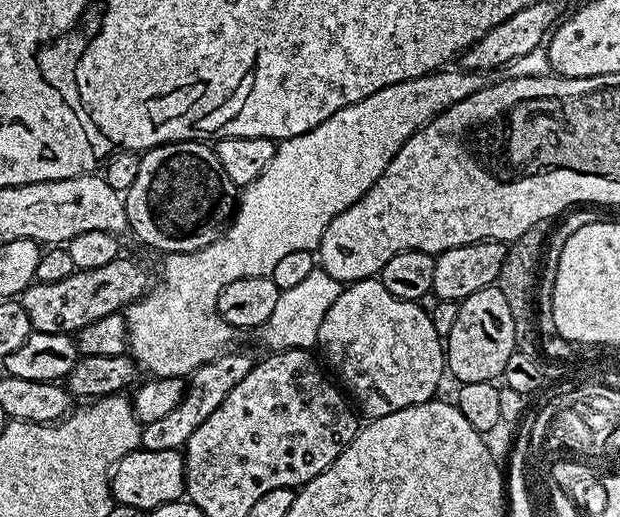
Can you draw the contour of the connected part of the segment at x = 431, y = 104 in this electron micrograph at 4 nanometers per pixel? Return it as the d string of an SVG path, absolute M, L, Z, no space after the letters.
M451 68L432 70L419 78L381 88L381 92L373 92L373 96L365 96L365 100L357 100L357 104L341 108L329 116L329 120L317 124L317 128L301 136L282 139L276 145L273 160L269 160L265 172L242 187L223 237L197 252L166 255L162 259L163 279L156 286L154 283L138 302L126 307L129 353L138 369L148 370L148 375L157 378L183 378L190 376L201 364L224 353L230 347L227 345L233 334L232 326L217 312L217 296L225 284L233 284L233 280L242 278L269 276L277 260L282 260L288 252L314 251L329 220L353 205L382 176L392 156L409 136L413 136L420 126L440 114L446 106L460 102L485 85L482 73L462 68L447 69Z

